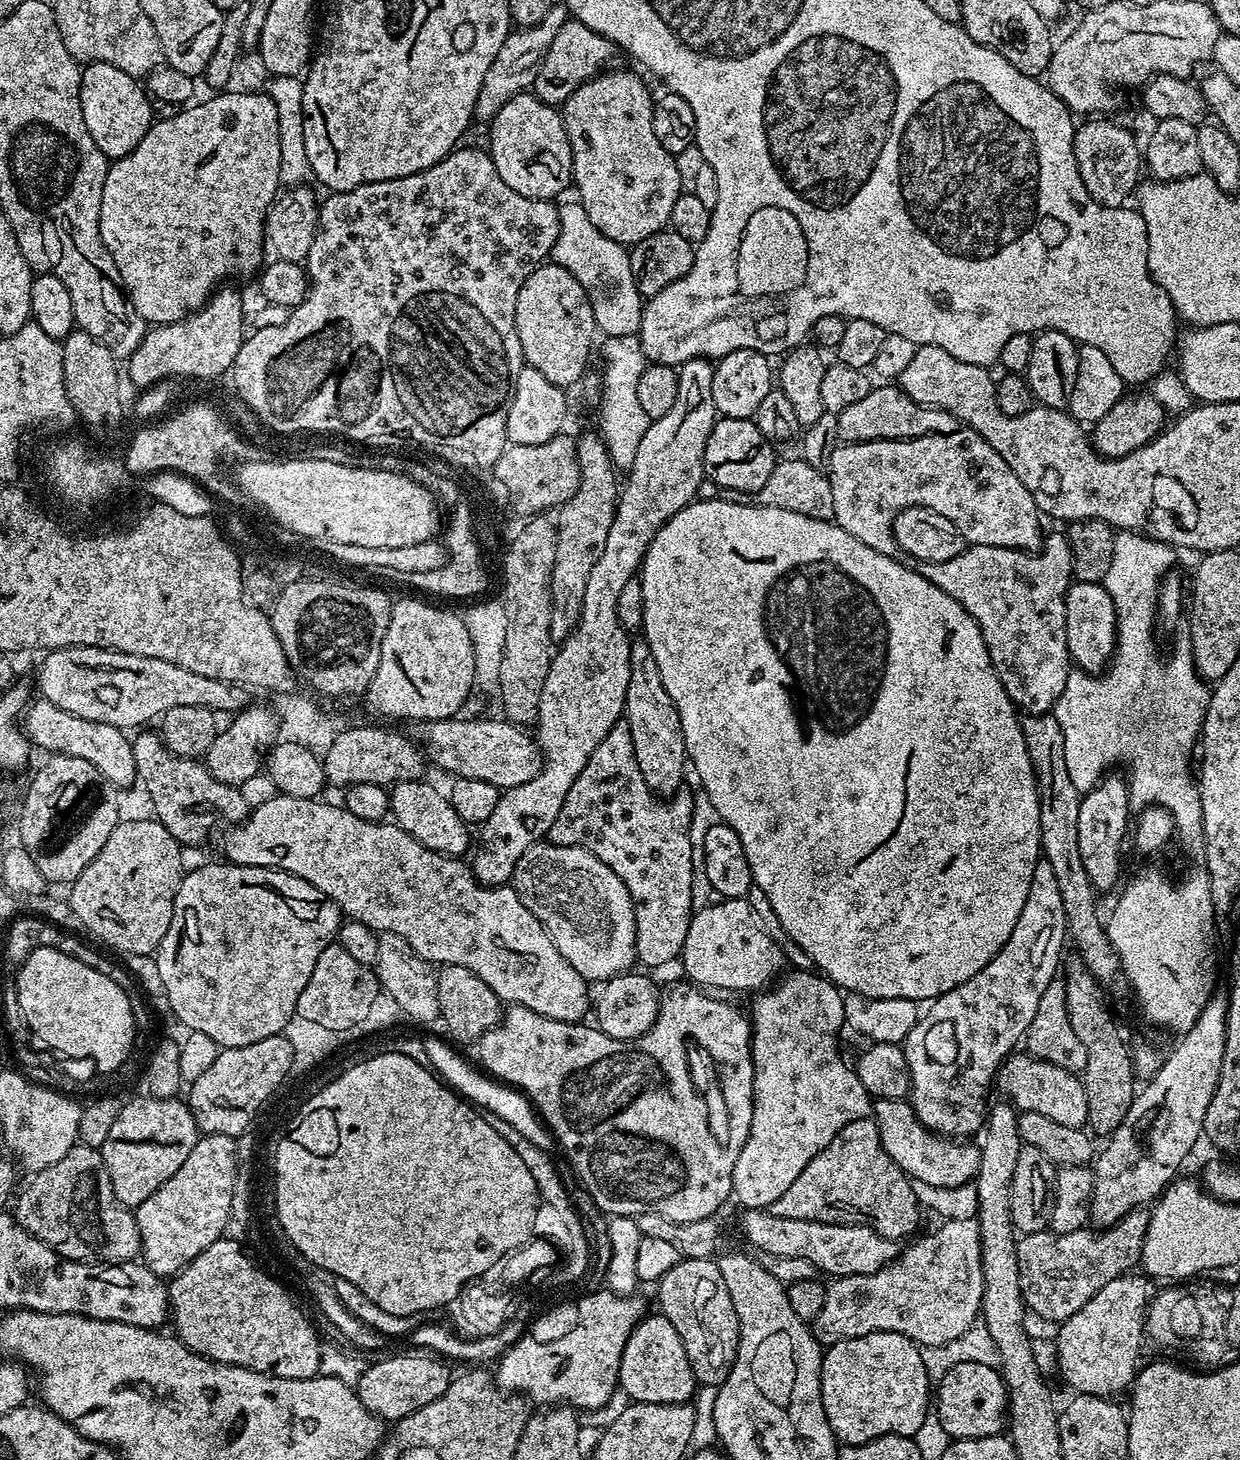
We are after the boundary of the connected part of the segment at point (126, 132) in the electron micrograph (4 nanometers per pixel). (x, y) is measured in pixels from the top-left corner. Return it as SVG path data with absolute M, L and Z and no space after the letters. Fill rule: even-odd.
M87 65L80 74L80 101L90 138L94 138L98 150L102 150L102 154L112 162L130 154L154 123L154 104L145 85L137 77L118 70L118 66Z

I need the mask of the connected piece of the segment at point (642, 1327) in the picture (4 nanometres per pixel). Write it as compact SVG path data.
M663 1314L645 1315L635 1331L628 1336L620 1363L619 1387L637 1404L687 1404L693 1399L698 1385L686 1358L686 1346L678 1338L678 1330L670 1326Z

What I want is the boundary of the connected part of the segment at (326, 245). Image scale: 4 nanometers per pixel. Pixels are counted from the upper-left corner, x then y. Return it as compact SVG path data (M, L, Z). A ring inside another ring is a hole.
M457 147L449 152L444 159L439 160L437 164L422 170L418 174L410 174L409 176L394 178L386 182L370 182L369 184L358 186L354 190L325 195L325 200L323 198L318 208L319 228L313 236L306 259L306 271L308 273L308 293L306 298L297 308L289 311L286 322L282 326L267 326L266 329L256 328L253 331L253 336L251 333L245 339L244 345L238 350L238 358L234 358L230 369L232 384L236 387L237 394L240 395L240 404L249 410L265 429L273 428L276 432L333 432L336 436L349 436L352 440L372 440L375 436L409 436L414 443L425 444L428 447L425 449L429 453L439 456L457 470L463 470L463 468L484 468L484 470L488 470L498 462L498 458L504 453L508 444L506 414L508 413L508 404L512 400L514 370L525 367L522 346L518 342L518 330L514 326L514 306L518 302L518 290L522 286L522 282L526 282L528 275L549 259L560 229L560 209L551 200L531 200L522 194L518 194L518 190L510 190L510 186L506 186L506 182L502 182L502 177L498 175L498 170L494 170L492 157L483 147L481 147L482 149L464 147Z

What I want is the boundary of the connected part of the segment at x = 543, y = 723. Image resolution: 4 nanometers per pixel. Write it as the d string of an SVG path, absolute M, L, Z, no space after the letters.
M707 359L688 360L679 365L678 395L671 409L662 414L662 418L651 421L646 434L642 434L642 442L638 442L638 454L634 454L634 462L627 469L628 481L623 481L616 502L614 522L610 522L610 534L606 534L606 546L602 546L602 554L598 554L598 562L594 562L594 567L590 570L590 578L586 578L586 594L582 594L580 616L576 619L572 633L555 649L550 670L546 674L546 683L542 685L542 698L538 698L534 739L544 755L544 764L540 767L540 772L522 786L503 789L498 798L498 806L494 806L494 814L490 814L490 818L479 825L480 849L477 850L476 857L470 860L470 867L482 884L504 886L511 881L514 866L518 866L518 858L522 858L530 846L541 843L547 837L550 826L554 826L554 818L558 818L558 810L562 810L562 802L566 802L566 794L570 794L574 778L582 774L586 762L590 762L590 754L598 750L598 742L610 734L615 724L621 723L626 686L630 686L630 650L633 641L628 640L629 629L620 625L618 594L622 594L626 582L630 582L639 573L640 564L644 561L644 555L656 531L674 514L678 514L678 510L697 499L700 484L706 479L706 438L710 438L710 430L718 419L714 406L712 370L713 365Z

